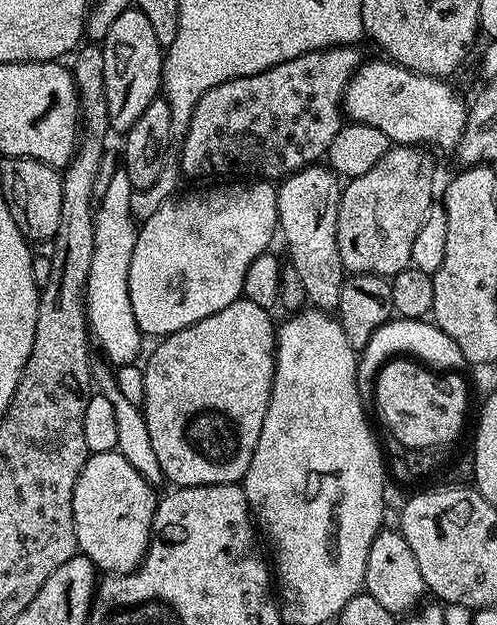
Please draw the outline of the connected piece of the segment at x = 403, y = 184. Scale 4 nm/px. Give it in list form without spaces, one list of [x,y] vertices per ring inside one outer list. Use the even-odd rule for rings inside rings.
[[[393,144],[371,172],[344,183],[337,239],[339,256],[349,274],[377,274],[392,279],[394,274],[410,269],[415,235],[423,225],[427,208],[435,201],[432,156],[421,146]]]

